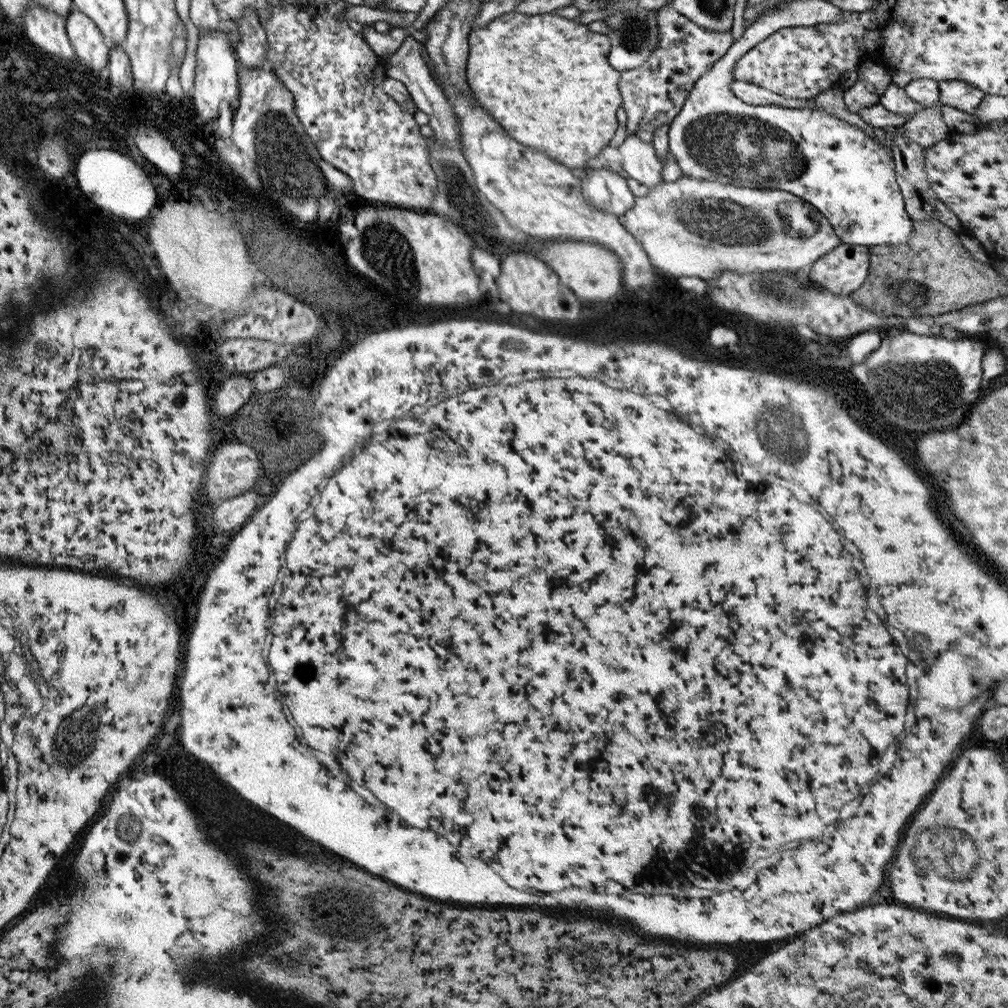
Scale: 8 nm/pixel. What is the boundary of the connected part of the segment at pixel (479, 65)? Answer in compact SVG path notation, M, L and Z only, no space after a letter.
M514 10L493 18L483 27L472 29L469 34L469 55L465 75L467 83L481 102L481 105L500 123L503 129L516 142L532 147L540 152L545 152L549 157L566 165L569 169L584 168L590 158L594 158L612 140L616 128L620 125L616 118L618 109L622 109L622 95L619 89L620 73L609 65L610 41L603 33L590 31L585 24L580 24L575 19L548 13L543 15L525 15Z

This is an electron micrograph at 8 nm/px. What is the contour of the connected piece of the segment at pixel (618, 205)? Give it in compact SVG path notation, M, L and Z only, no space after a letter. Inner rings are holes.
M587 170L583 178L583 195L597 209L618 216L634 206L626 178L613 170Z

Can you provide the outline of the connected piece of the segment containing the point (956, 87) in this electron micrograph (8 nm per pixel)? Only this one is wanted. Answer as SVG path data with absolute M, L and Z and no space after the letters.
M941 80L937 81L937 85L940 102L970 115L976 114L976 109L980 108L980 101L985 95L985 92L966 81Z

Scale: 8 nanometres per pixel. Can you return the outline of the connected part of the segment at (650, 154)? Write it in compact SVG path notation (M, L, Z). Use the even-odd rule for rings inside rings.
M629 133L617 149L622 155L625 176L638 180L640 184L650 189L664 183L661 175L663 164L656 156L652 143Z

